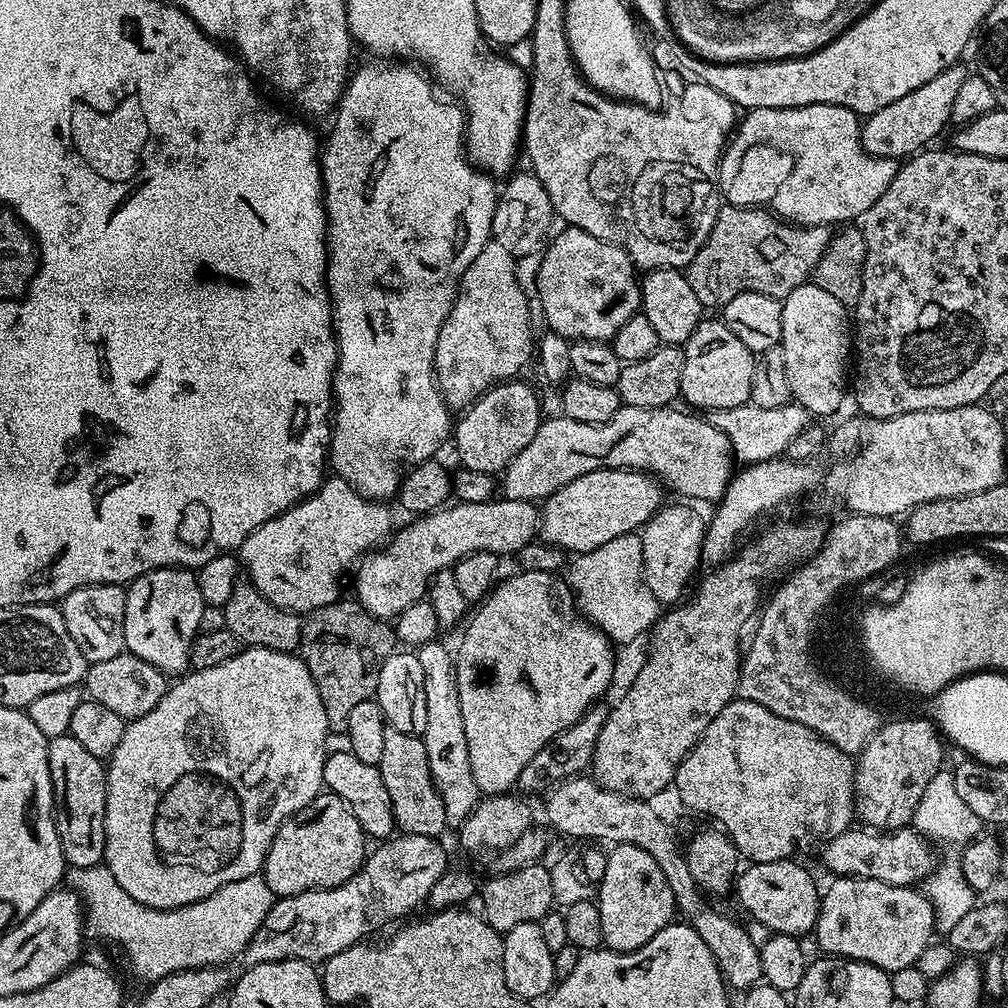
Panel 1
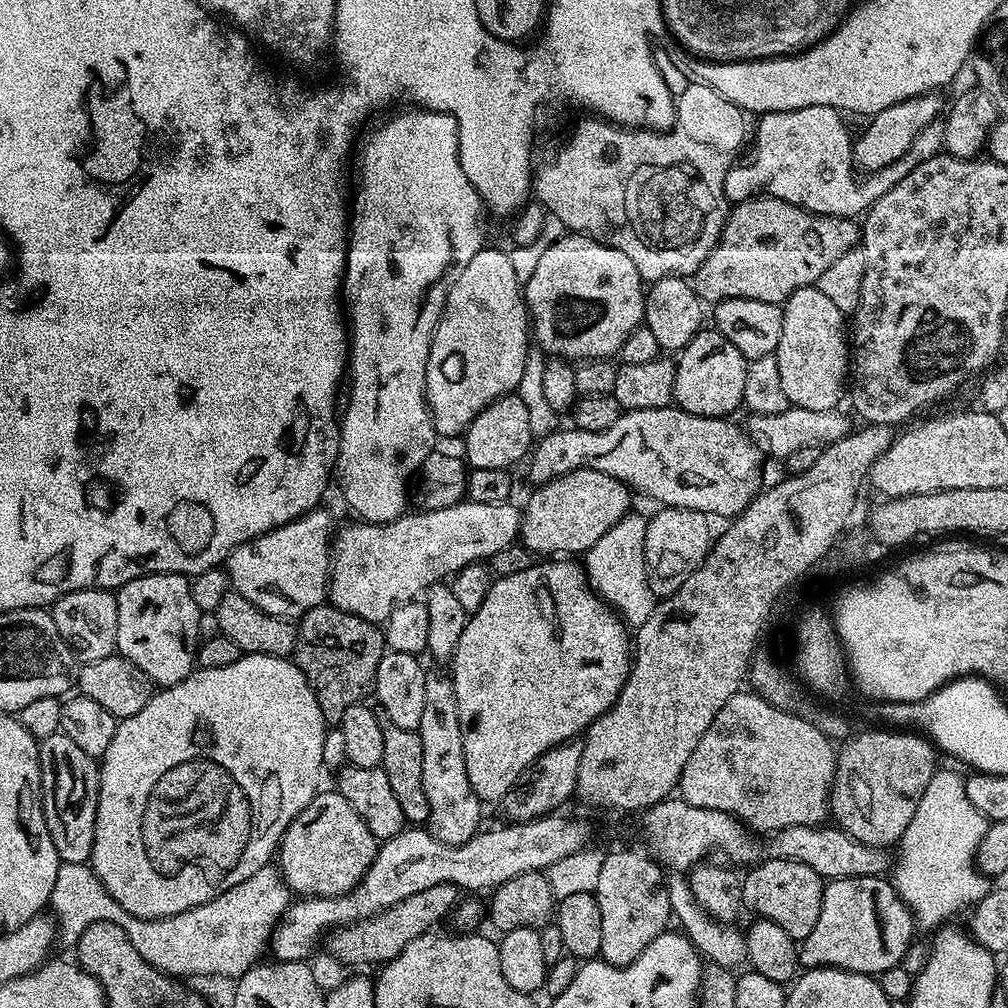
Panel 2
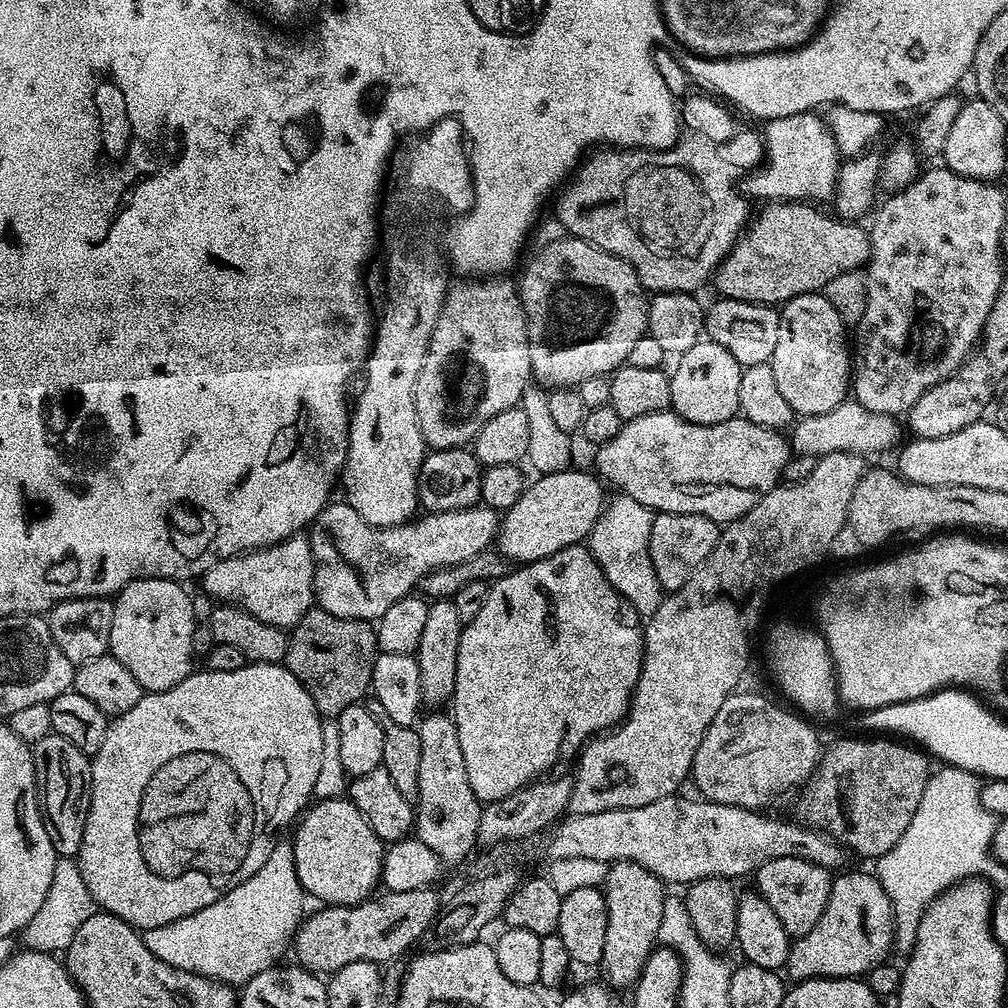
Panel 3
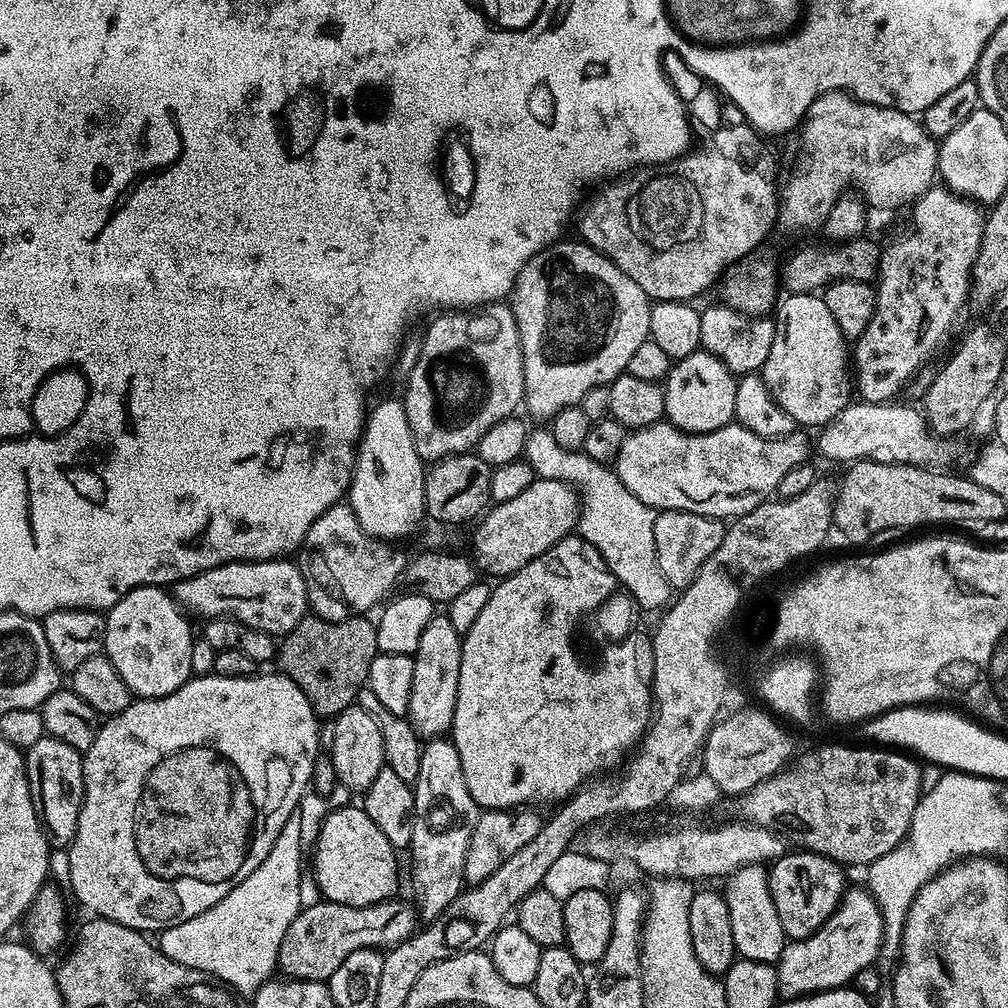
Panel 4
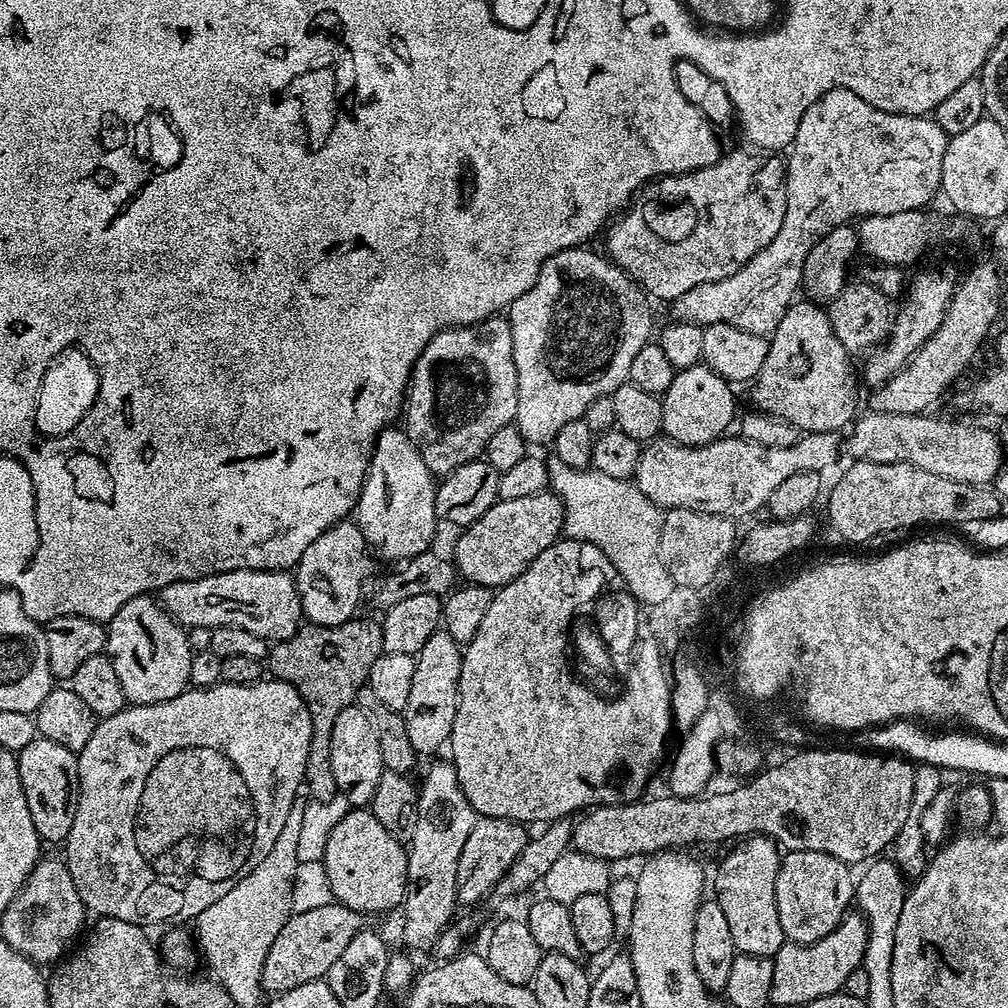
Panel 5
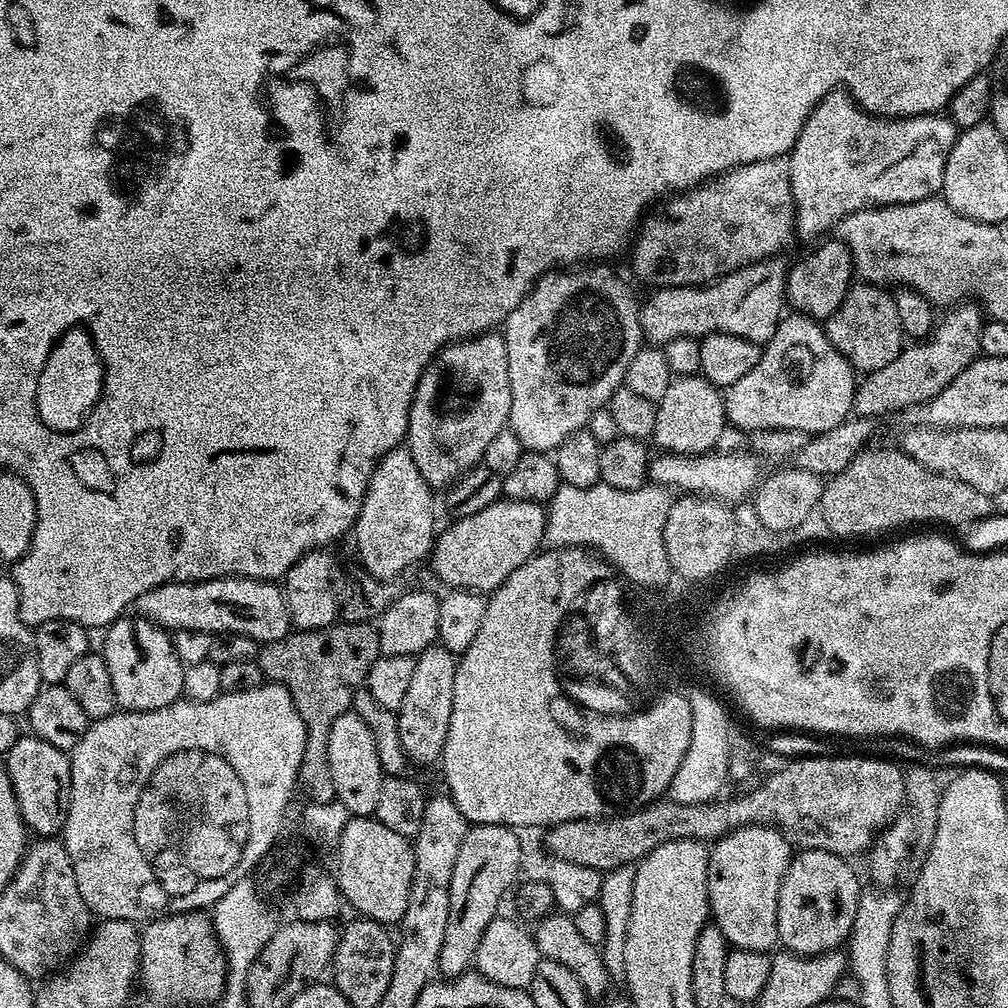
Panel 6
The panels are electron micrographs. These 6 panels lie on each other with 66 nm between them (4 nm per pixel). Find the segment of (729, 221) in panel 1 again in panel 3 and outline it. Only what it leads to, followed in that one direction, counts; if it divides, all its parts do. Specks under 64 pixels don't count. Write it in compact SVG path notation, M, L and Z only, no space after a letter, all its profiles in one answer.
M768 202L763 205L764 208L760 213L755 213L754 219L751 221L750 227L741 235L740 239L733 244L728 251L728 255L721 261L720 265L716 267L714 273L714 284L716 280L716 288L721 297L730 300L745 300L751 304L770 304L773 306L783 306L787 300L798 298L807 292L820 292L826 286L826 282L830 282L830 278L838 278L838 274L846 272L855 272L863 269L868 263L870 254L872 253L872 243L868 237L868 228L863 223L854 220L841 220L835 214L827 216L824 212L819 212L819 207L813 206L808 202Z

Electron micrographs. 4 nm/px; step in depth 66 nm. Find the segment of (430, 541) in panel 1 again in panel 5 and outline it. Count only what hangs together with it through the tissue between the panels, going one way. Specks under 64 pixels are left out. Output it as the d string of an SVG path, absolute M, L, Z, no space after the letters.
M351 519L339 520L330 526L302 554L294 569L294 579L303 619L318 626L338 626L357 615L356 607L362 604L364 581L373 575L374 556Z

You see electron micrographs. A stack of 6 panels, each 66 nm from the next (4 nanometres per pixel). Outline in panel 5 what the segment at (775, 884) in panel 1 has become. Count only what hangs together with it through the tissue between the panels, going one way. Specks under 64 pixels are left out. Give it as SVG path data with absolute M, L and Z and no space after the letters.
M788 852L781 859L780 869L778 870L778 882L776 883L776 901L778 902L778 922L782 922L782 930L785 937L793 944L813 944L822 938L826 938L826 934L830 934L836 929L845 916L848 915L854 904L854 872L849 865L843 864L838 858L830 858L830 854L822 854L821 852Z

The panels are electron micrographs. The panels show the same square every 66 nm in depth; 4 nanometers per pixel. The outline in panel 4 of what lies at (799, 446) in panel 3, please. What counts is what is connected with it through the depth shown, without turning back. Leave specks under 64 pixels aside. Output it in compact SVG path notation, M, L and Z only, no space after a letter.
M863 402L849 403L848 408L838 416L838 418L832 420L831 424L825 424L819 429L818 435L815 437L814 448L817 453L821 452L828 460L848 460L847 462L855 462L858 460L873 460L874 462L886 462L887 464L914 464L918 468L926 468L929 470L939 469L944 466L944 463L952 456L952 444L951 439L935 434L929 427L928 421L925 419L925 413L921 411L919 407L911 408L908 404L900 404L901 402L889 402L886 404L865 404Z

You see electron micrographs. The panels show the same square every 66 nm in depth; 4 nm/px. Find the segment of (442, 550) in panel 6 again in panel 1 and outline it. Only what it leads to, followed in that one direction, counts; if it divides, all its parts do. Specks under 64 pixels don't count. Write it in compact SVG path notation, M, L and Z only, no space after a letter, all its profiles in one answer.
M599 468L590 474L582 474L574 478L574 482L566 482L566 486L562 486L543 501L539 509L539 539L564 549L568 554L598 550L598 546L606 546L606 542L611 542L614 538L631 536L637 530L643 529L647 520L662 507L660 491L662 485L655 476L636 472L633 468Z

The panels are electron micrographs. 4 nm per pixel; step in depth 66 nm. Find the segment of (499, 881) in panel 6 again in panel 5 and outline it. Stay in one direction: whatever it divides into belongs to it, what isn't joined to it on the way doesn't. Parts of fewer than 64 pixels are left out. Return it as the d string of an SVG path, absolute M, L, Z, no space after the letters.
M480 816L474 830L470 830L470 838L466 838L466 846L462 846L462 854L458 854L457 901L476 904L483 896L491 897L497 882L510 870L518 854L522 854L529 839L529 829L515 820Z

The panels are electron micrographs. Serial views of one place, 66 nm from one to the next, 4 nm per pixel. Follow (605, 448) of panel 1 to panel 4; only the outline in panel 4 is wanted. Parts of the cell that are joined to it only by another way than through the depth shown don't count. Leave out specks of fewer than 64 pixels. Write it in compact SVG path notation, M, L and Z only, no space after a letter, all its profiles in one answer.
M661 422L629 431L622 450L616 455L614 471L622 486L626 486L634 498L653 510L682 510L727 521L729 518L744 516L763 504L779 489L782 478L786 478L794 466L809 463L808 455L813 455L814 448L807 435L807 431L797 430L782 438L762 438L754 434L754 430L746 430L746 426L735 422L706 434L690 434L670 423Z

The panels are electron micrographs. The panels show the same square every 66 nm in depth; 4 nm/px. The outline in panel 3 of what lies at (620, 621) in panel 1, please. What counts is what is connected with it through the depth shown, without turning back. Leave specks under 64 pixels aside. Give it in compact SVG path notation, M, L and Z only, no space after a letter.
M616 494L613 500L611 497L603 516L594 526L590 540L590 547L598 566L606 574L614 590L620 593L625 601L630 602L635 611L637 608L644 618L652 616L654 610L658 610L666 595L650 562L648 547L653 515L653 509L642 506L642 502L623 494Z

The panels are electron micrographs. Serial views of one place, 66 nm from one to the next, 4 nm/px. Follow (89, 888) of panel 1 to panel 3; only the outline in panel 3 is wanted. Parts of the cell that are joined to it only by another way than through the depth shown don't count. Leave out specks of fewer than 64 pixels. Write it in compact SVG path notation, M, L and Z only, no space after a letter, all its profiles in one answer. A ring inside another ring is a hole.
M280 840L266 862L246 882L210 906L166 926L145 928L142 935L147 949L170 966L213 977L229 986L243 986L254 974L277 967L276 959L287 944L289 947L303 919L304 900L306 893L294 869L293 846L291 841ZM57 857L53 881L47 891L41 910L26 924L22 933L23 947L30 952L64 954L74 939L78 928L96 911L93 896L82 882L79 863L73 857Z

